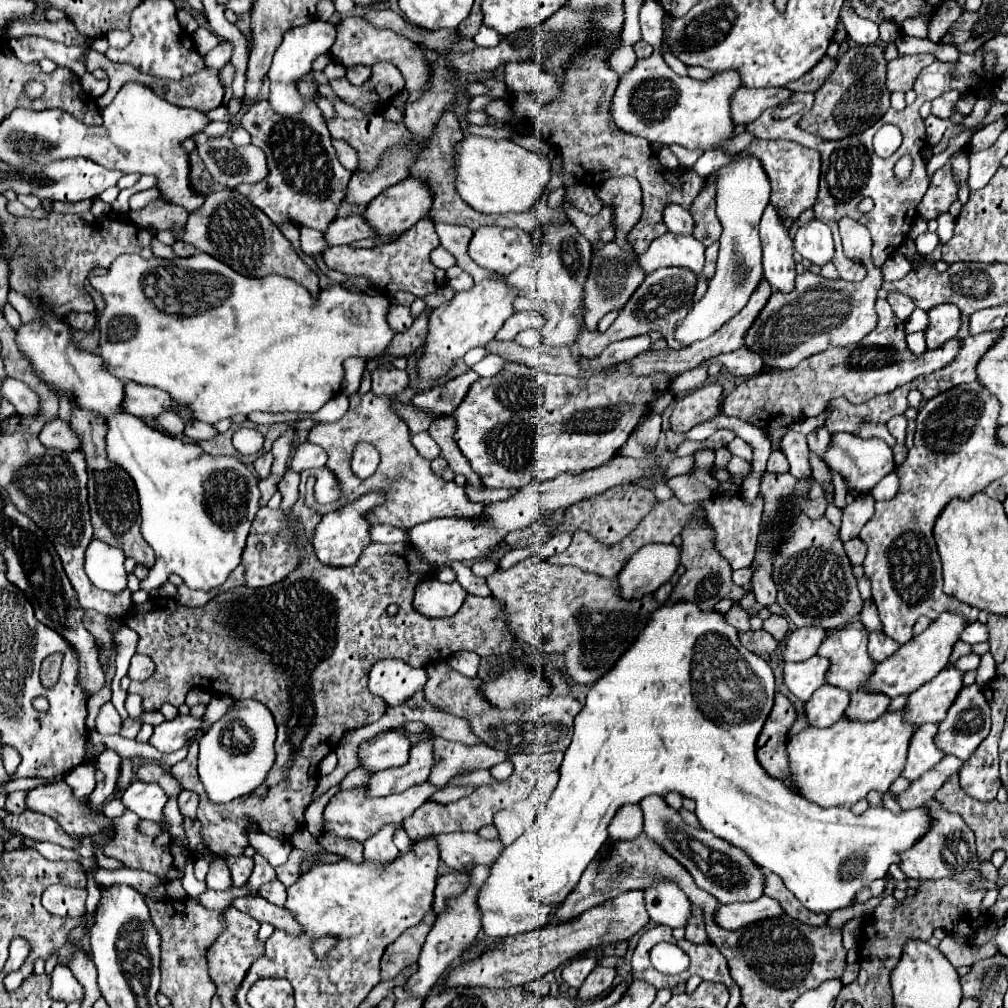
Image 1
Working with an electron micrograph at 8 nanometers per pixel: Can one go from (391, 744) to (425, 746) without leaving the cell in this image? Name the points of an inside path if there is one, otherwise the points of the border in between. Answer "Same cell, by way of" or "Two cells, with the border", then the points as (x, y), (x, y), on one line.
Two cells, with the border (373, 774), (377, 773), (378, 771), (383, 771), (384, 769), (389, 769), (390, 767), (399, 767), (405, 765), (408, 762), (409, 752), (412, 745)

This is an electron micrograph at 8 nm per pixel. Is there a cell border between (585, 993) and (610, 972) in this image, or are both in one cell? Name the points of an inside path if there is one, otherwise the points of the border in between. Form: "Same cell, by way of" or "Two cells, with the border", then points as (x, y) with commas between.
Same cell, by way of (598, 975)

